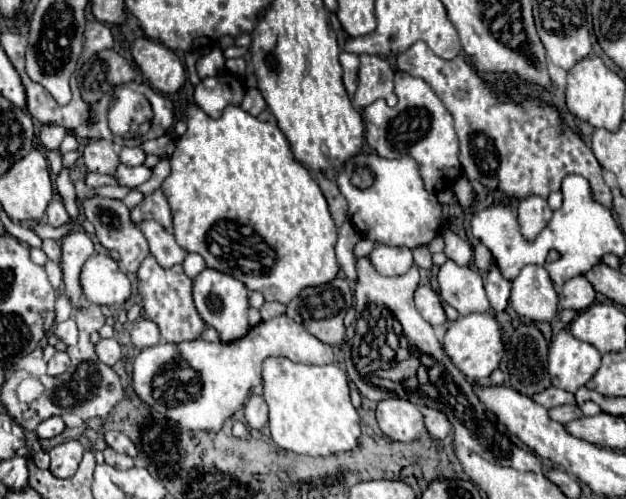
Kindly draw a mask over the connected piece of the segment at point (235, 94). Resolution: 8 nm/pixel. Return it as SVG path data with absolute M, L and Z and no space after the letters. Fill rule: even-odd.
M219 77L203 79L201 81L201 91L195 91L195 103L209 115L209 117L219 117L227 105L239 105L243 101L245 87L241 79L233 77L233 87Z

